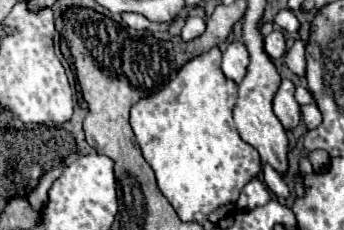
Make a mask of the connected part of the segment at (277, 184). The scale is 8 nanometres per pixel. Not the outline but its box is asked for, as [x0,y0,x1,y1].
[262,165,291,199]

